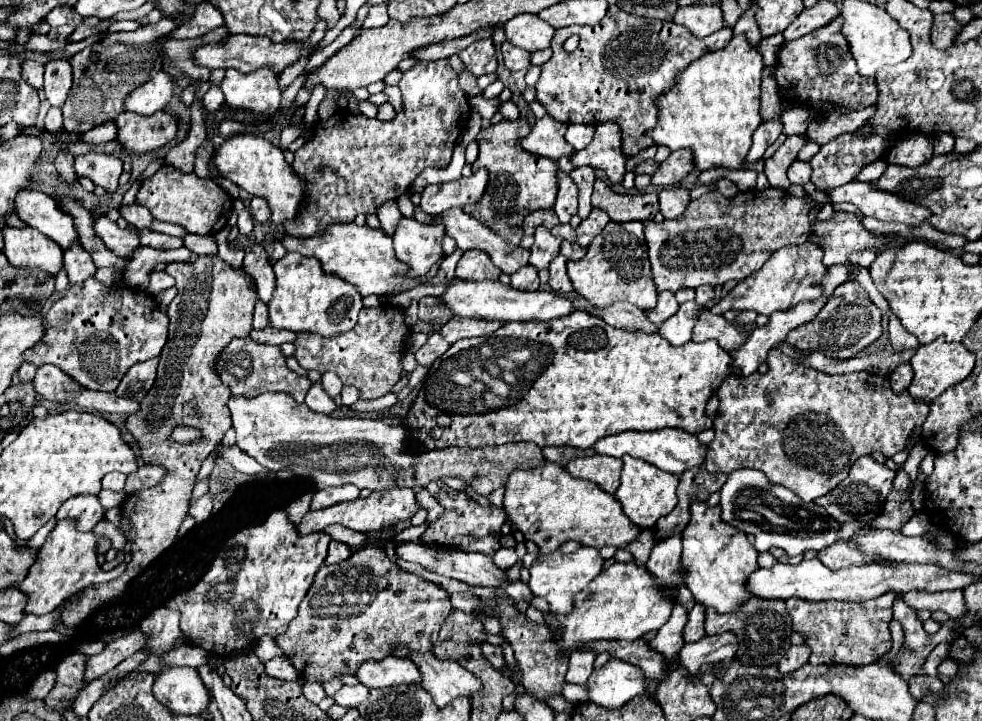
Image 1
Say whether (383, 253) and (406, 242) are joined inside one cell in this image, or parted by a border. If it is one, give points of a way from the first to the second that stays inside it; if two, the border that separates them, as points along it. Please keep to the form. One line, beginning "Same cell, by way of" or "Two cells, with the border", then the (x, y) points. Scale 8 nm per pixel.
Two cells, with the border (392, 237), (395, 256), (399, 262), (402, 262), (402, 265), (408, 266), (408, 277), (425, 277), (429, 270), (432, 270), (432, 267), (439, 264)

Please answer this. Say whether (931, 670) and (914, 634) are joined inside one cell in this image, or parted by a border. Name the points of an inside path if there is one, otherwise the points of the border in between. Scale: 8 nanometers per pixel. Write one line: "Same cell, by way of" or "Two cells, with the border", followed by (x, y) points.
Two cells, with the border (926, 674), (923, 670), (923, 665), (933, 649), (942, 642), (950, 642)

